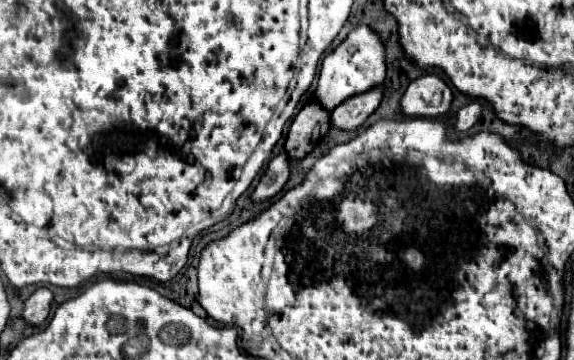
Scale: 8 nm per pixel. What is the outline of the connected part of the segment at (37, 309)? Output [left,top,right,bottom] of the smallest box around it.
[23,288,53,326]

